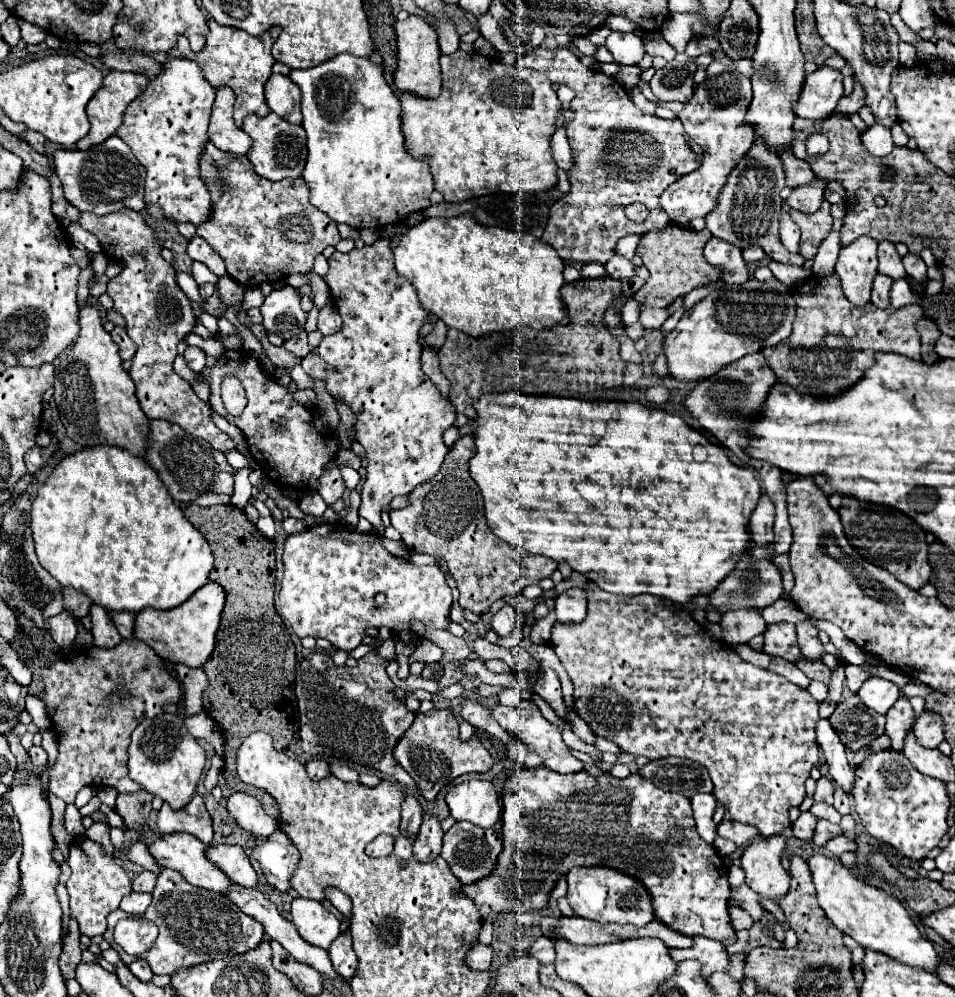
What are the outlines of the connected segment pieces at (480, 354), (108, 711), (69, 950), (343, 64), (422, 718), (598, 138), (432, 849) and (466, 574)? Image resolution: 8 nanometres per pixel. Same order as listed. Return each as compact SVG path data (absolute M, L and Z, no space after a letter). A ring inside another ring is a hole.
M598 277L598 279L578 279L574 283L566 283L562 287L562 297L568 309L570 323L558 325L548 331L534 331L530 327L522 327L518 331L502 331L492 333L482 339L472 339L456 329L448 329L446 343L438 351L440 371L450 383L450 401L456 405L458 413L464 413L470 421L476 419L474 403L478 397L486 393L508 393L516 391L522 395L556 395L562 391L586 395L592 387L620 387L622 377L626 371L626 363L620 359L620 343L618 339L606 329L604 313L606 309L614 307L618 313L622 311L622 303L616 299L622 295L622 287L618 279L612 277Z
M126 639L114 649L84 649L78 651L78 655L72 661L58 659L50 665L46 665L46 657L38 655L34 661L26 663L30 671L34 673L34 681L28 687L32 695L40 697L46 703L48 715L52 719L54 733L58 737L58 759L50 767L50 783L48 791L50 795L60 797L64 803L74 803L76 793L86 787L114 787L120 793L134 793L142 791L140 785L136 785L128 777L126 761L128 761L128 745L130 745L130 735L140 725L144 719L152 719L164 711L164 705L168 703L178 703L180 699L180 683L178 679L166 669L166 663L160 663L160 657L144 645L138 639Z
M70 917L68 933L62 933L62 955L60 955L60 971L66 981L74 977L76 965L80 961L82 961L80 959L80 929L78 929L78 923Z
M342 53L310 69L292 69L288 77L302 91L302 127L308 135L308 161L302 179L310 189L310 203L316 209L338 225L346 223L354 229L382 229L430 205L430 193L434 191L432 173L426 161L408 157L404 149L400 133L400 99L388 87L382 67L374 65L370 59Z
M432 709L428 713L416 713L414 723L398 739L392 755L400 763L400 767L404 767L404 771L414 779L420 795L426 801L432 801L438 791L452 779L474 771L486 773L492 767L492 757L478 739L460 739L458 721L450 709Z
M534 49L526 55L520 55L516 61L518 69L536 69L544 71L548 79L556 85L568 85L576 91L576 97L570 101L570 109L574 111L574 119L566 125L568 141L574 153L574 169L570 171L570 195L556 201L550 209L550 219L544 229L542 239L556 249L556 253L564 261L576 261L576 263L588 263L588 261L600 261L606 263L610 257L614 257L614 245L618 239L636 233L644 235L646 231L664 229L670 219L660 207L660 195L666 191L668 185L678 181L682 175L692 173L700 165L700 157L694 155L694 151L686 145L686 139L682 135L680 121L666 121L652 113L640 111L628 91L618 83L614 77L608 77L600 71L594 71L590 67L584 67L580 59L568 51L568 49ZM630 203L644 203L650 207L650 219L646 223L632 223L624 215L624 207Z
M424 813L424 823L420 827L418 839L414 841L414 857L422 863L434 861L442 849L442 835L440 821L430 813Z
M464 435L448 451L440 471L408 495L410 505L400 511L392 511L392 527L400 531L404 545L414 553L428 553L442 557L456 581L460 593L460 605L476 615L488 613L496 599L518 595L522 571L522 555L516 547L500 541L486 525L482 493L468 473L468 461L476 453L474 435Z

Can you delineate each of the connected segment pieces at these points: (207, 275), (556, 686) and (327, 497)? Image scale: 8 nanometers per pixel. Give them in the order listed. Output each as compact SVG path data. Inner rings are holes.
M194 261L194 265L192 265L192 277L196 279L198 285L202 285L202 283L214 283L216 285L216 281L218 281L218 277L212 271L208 271L206 265L202 265L198 261Z
M544 669L534 685L534 693L540 695L554 711L558 717L562 717L566 723L570 723L570 715L566 711L564 699L562 699L562 689L560 689L560 681L556 677L556 673L552 669Z
M334 461L328 463L326 473L324 473L324 477L320 479L320 487L318 487L320 497L322 497L328 505L332 505L332 503L336 503L336 501L342 497L344 489L346 489L346 485L344 485L344 481L342 481L340 469L336 467Z

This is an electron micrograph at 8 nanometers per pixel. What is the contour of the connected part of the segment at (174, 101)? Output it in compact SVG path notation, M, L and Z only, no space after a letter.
M174 57L162 65L168 67L150 79L144 93L126 107L116 135L122 137L146 169L146 203L160 205L170 221L202 225L212 215L212 203L210 193L200 179L198 163L204 145L210 141L208 119L216 91L204 81L204 75L194 61Z

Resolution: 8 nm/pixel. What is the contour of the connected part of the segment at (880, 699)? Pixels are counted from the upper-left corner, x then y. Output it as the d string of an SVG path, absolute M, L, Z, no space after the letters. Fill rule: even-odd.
M870 677L862 683L858 697L862 699L862 703L868 709L874 709L876 713L884 715L898 701L900 689L892 681L886 681L880 677Z

